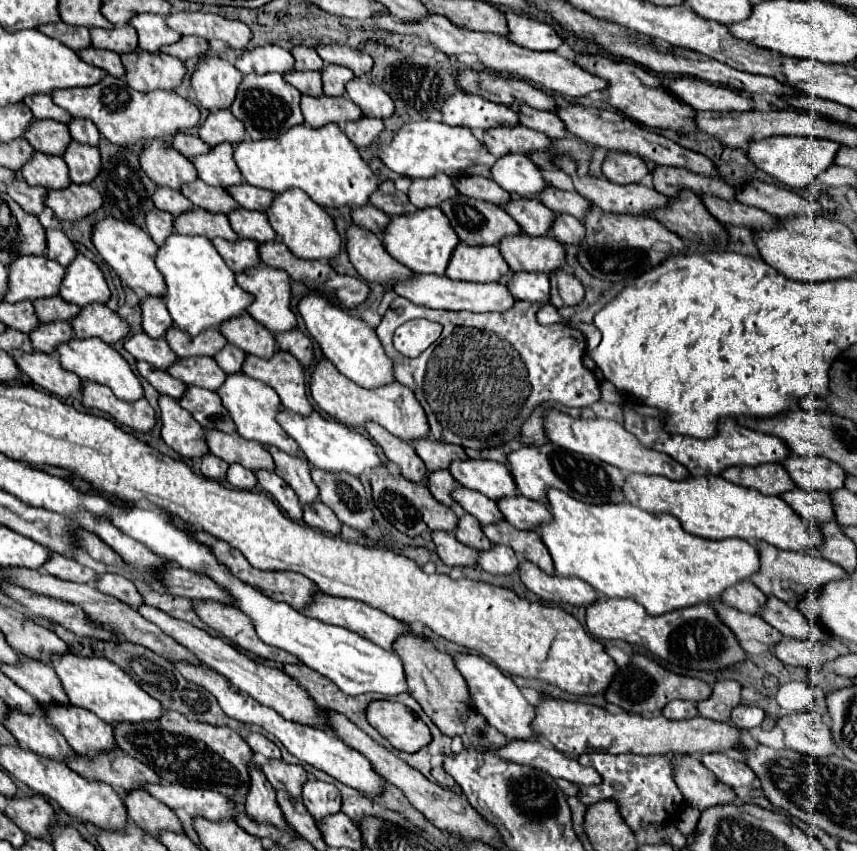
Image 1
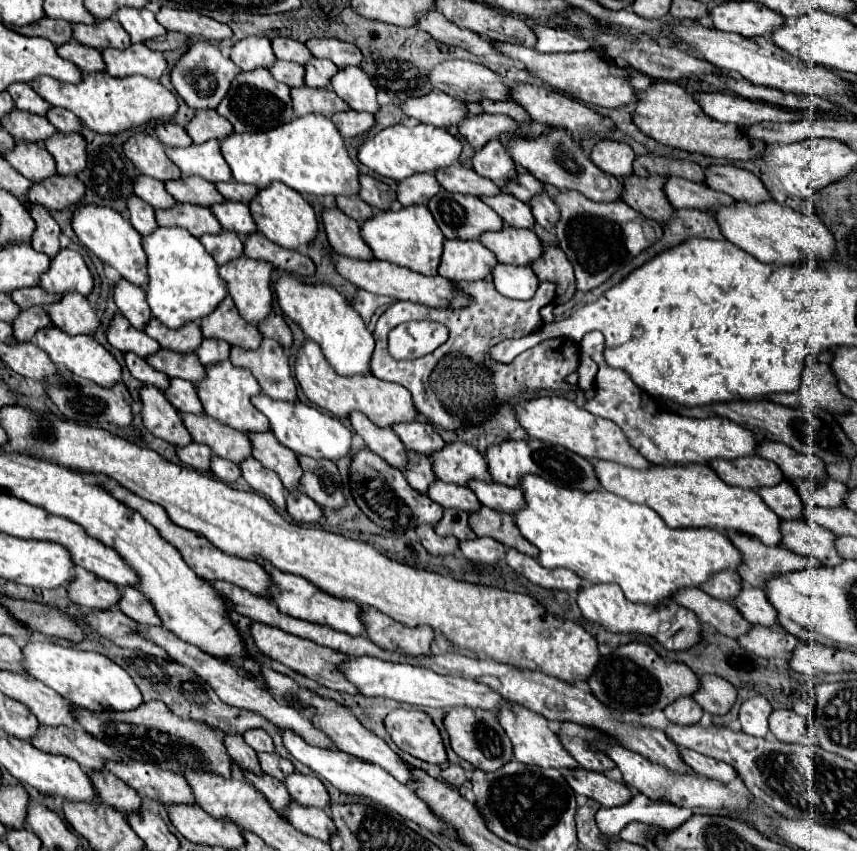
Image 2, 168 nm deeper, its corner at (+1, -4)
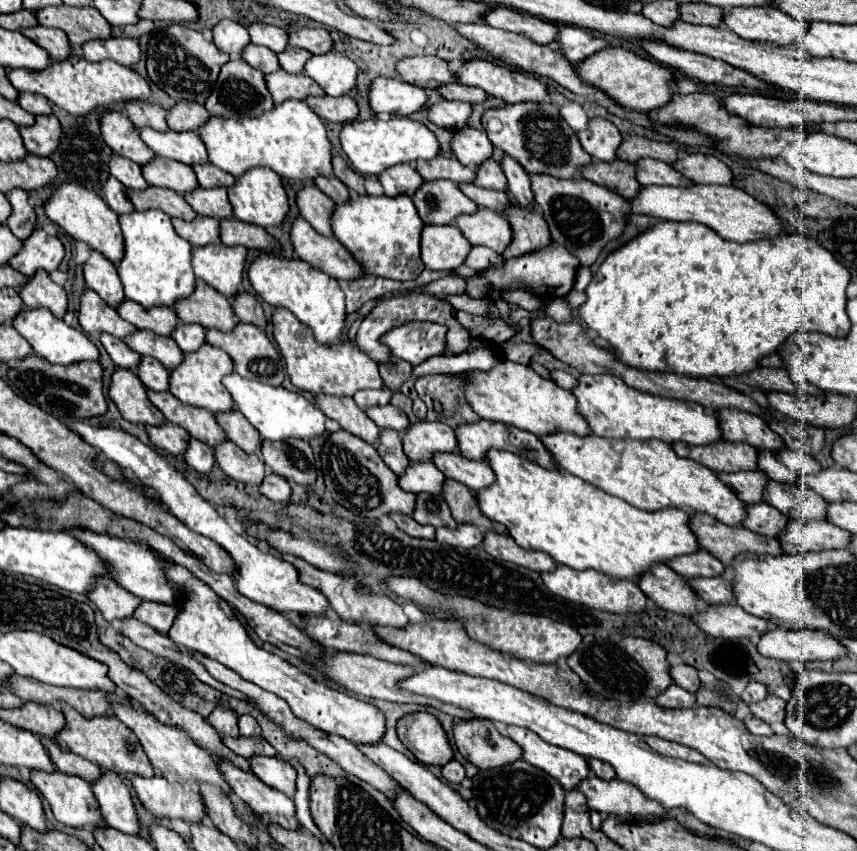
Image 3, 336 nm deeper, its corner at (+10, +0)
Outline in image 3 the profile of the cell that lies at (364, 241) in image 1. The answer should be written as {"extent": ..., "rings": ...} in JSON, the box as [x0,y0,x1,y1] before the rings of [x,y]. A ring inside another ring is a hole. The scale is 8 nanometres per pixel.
{"extent":[296,183,336,235],"rings":[[[314,183],[304,185],[298,193],[296,193],[296,203],[300,209],[300,215],[322,235],[332,235],[332,227],[330,227],[330,215],[336,207],[336,203],[324,195]]]}

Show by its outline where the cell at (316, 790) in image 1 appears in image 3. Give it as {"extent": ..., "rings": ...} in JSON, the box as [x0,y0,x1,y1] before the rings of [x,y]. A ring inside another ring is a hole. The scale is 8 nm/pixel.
{"extent":[248,755,296,797],"rings":[[[254,755],[248,759],[252,773],[262,779],[266,785],[286,793],[292,797],[296,793],[296,771],[292,765],[280,757],[264,757],[264,755]]]}

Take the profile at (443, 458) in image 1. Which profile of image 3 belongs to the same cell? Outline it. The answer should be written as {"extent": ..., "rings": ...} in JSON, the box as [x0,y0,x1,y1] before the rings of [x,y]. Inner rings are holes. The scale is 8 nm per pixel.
{"extent":[366,405,410,433],"rings":[[[382,405],[382,407],[368,407],[366,415],[380,427],[380,429],[394,429],[398,433],[404,433],[410,425],[404,411],[396,409],[394,405]]]}

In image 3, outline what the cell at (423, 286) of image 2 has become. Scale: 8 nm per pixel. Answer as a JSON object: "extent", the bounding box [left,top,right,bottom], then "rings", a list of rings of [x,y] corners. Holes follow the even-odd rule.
{"extent":[290,217,364,279],"rings":[[[296,217],[290,229],[290,239],[294,253],[314,267],[320,267],[334,279],[356,279],[364,277],[364,271],[356,259],[344,249],[344,245],[334,237],[324,237],[310,227],[308,221]]]}

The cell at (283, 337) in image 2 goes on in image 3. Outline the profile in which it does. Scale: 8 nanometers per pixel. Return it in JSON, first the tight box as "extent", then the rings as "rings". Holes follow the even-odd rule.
{"extent":[232,291,266,329],"rings":[[[238,291],[234,301],[232,301],[232,307],[234,307],[234,315],[244,321],[244,323],[252,323],[260,329],[266,327],[266,317],[264,317],[264,311],[262,311],[262,305],[256,301],[256,297],[248,295],[248,293],[242,293]]]}

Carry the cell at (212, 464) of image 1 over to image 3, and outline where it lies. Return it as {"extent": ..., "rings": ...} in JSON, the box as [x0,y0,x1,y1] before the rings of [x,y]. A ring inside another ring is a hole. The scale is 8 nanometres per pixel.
{"extent":[146,421,188,455],"rings":[[[164,421],[162,425],[146,425],[146,433],[150,437],[150,443],[158,449],[164,449],[172,455],[182,455],[182,451],[188,445],[188,433],[182,427],[176,427],[174,423]]]}

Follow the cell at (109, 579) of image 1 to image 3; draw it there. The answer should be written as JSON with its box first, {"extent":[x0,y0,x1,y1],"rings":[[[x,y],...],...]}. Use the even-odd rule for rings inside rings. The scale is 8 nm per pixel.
{"extent":[134,601,176,633],"rings":[[[142,601],[140,607],[136,609],[134,617],[138,621],[148,623],[160,633],[168,633],[168,627],[172,627],[172,619],[176,619],[176,605],[162,605],[162,603],[152,603],[152,601]]]}

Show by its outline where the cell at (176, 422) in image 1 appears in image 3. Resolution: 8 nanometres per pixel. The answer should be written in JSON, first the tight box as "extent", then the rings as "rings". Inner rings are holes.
{"extent":[108,367,164,425],"rings":[[[122,367],[114,369],[110,377],[108,397],[116,403],[120,415],[132,423],[140,423],[140,425],[164,423],[164,415],[150,403],[144,385],[130,369],[122,369]]]}

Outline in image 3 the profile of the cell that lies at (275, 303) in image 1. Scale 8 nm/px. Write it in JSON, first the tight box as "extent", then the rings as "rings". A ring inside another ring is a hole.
{"extent":[192,243,246,301],"rings":[[[210,243],[208,247],[192,247],[194,275],[204,279],[210,287],[220,291],[232,301],[242,283],[246,249],[224,243]]]}

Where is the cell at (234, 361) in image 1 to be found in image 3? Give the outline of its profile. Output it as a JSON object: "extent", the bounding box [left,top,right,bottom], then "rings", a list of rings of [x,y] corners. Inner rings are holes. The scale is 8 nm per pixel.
{"extent":[170,323,206,353],"rings":[[[180,323],[180,327],[176,327],[176,331],[170,337],[176,341],[176,345],[184,353],[196,351],[206,341],[204,339],[204,327],[200,327],[198,323]]]}

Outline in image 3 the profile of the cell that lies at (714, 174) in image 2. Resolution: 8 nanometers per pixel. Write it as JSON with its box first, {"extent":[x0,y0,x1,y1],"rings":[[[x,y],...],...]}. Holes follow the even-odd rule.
{"extent":[672,153,732,185],"rings":[[[690,153],[676,163],[672,163],[676,171],[688,177],[694,183],[714,183],[714,185],[732,185],[730,169],[708,153]]]}

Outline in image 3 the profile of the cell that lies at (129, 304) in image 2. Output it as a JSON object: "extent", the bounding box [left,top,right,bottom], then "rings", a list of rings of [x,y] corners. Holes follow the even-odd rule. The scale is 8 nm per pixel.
{"extent":[82,249,124,307],"rings":[[[90,249],[90,257],[82,265],[82,269],[84,269],[86,285],[92,291],[96,291],[106,303],[116,307],[124,299],[124,289],[122,289],[118,273],[116,273],[116,267],[102,253]]]}

